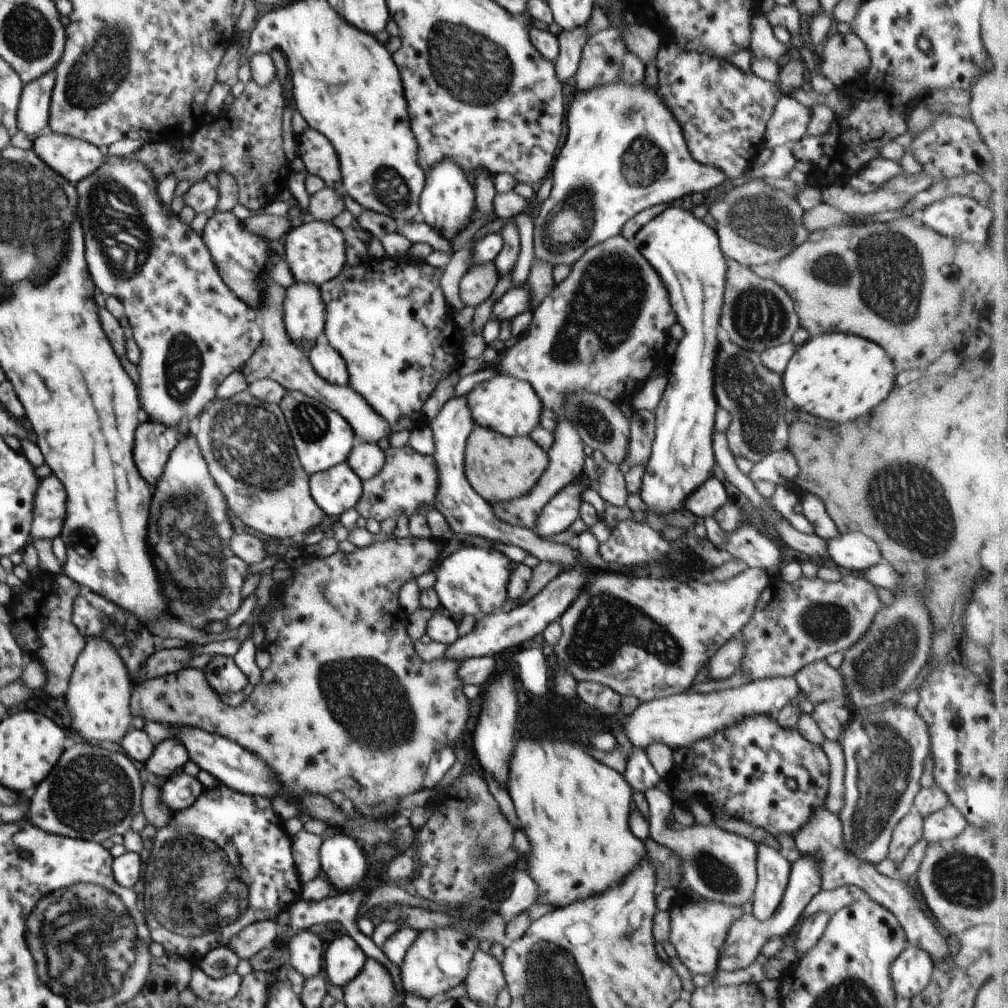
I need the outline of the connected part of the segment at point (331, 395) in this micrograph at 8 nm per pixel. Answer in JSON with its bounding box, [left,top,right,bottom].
[241,276,393,444]

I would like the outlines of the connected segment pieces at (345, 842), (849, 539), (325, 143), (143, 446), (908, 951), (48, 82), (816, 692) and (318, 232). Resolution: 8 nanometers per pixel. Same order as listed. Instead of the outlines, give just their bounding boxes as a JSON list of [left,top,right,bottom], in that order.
[[319,831,371,892],[827,531,882,573],[296,127,342,190],[134,420,179,484],[890,945,934,999],[17,71,55,138],[794,661,845,705],[283,221,346,286]]

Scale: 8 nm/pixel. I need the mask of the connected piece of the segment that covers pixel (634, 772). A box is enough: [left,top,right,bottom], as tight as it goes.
[623,750,662,790]

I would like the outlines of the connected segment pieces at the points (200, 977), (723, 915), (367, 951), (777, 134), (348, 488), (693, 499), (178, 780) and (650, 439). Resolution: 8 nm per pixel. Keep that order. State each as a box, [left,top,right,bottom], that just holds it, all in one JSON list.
[[189,964,242,1004],[669,898,747,975],[274,886,405,996],[765,95,811,150],[309,462,363,517],[685,476,728,518],[160,770,205,813],[626,409,655,466]]

